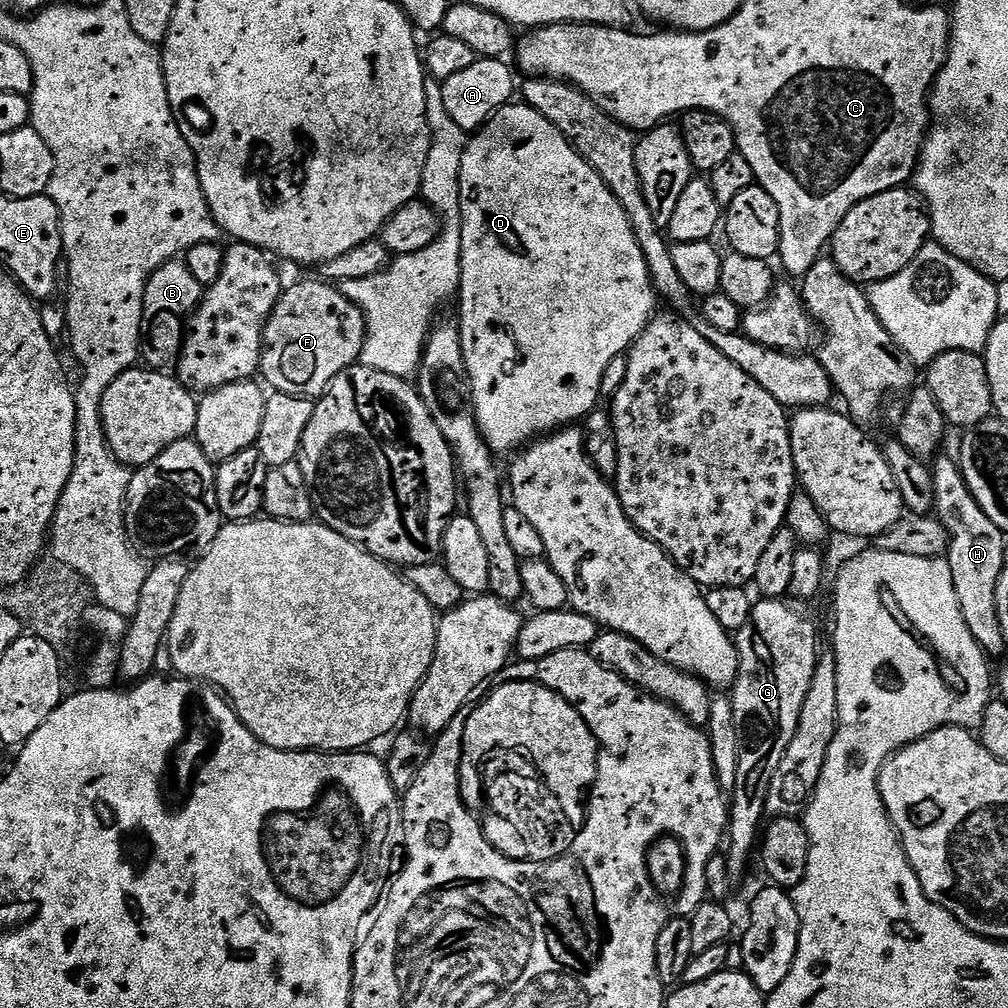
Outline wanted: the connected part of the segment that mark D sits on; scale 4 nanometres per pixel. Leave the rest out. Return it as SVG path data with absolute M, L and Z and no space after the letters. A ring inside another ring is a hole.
M523 102L505 104L465 143L460 175L460 225L462 274L458 293L458 325L464 371L466 379L472 383L470 407L476 414L476 425L484 435L489 450L493 454L515 453L537 438L544 438L565 426L583 421L597 407L596 400L601 399L600 383L602 374L606 374L606 366L610 366L614 358L625 355L642 334L642 330L652 321L652 317L657 315L658 297L652 286L642 246L638 246L638 238L634 238L630 218L626 218L626 210L622 210L618 198L614 198L606 182L602 182L602 178L588 165L588 161L576 153L576 147L553 124L546 122L546 118L538 114L538 110Z

